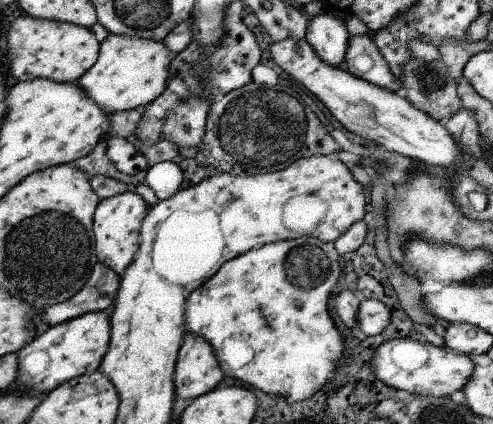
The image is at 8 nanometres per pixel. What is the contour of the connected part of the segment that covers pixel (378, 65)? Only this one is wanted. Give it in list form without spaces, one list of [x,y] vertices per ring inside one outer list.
[[[367,34],[349,36],[349,50],[343,62],[351,76],[367,80],[373,86],[387,88],[391,92],[399,90],[399,80],[391,74],[387,60],[381,56],[377,44],[371,42]]]

